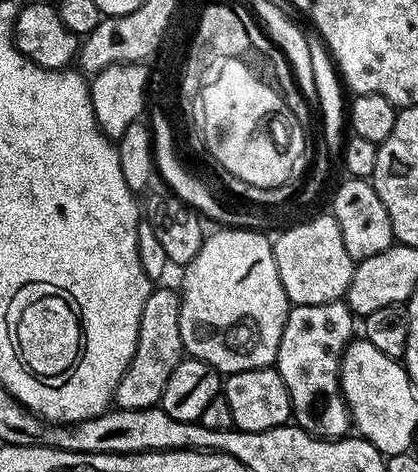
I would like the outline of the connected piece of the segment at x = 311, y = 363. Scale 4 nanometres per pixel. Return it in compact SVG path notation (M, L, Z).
M345 300L332 303L316 303L315 305L294 305L284 323L284 335L280 335L278 360L276 368L284 379L284 387L288 387L290 396L290 411L298 428L313 437L323 439L337 439L347 436L351 432L350 409L346 400L342 398L342 384L340 371L342 370L342 356L350 342L355 340L354 321L355 314L346 306Z

